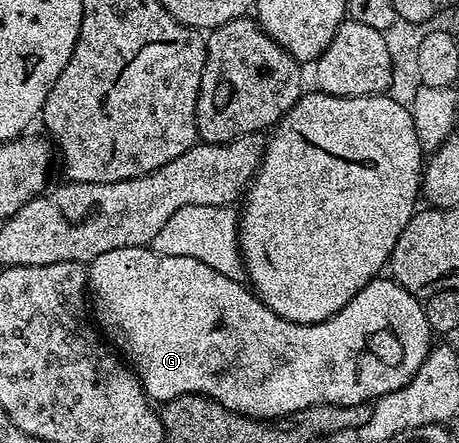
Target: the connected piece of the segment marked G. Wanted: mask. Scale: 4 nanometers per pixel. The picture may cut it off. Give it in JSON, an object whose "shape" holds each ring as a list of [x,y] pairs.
{"shape":[[[148,246],[114,248],[114,252],[102,252],[102,256],[90,263],[87,271],[90,306],[103,337],[110,342],[112,338],[111,345],[130,363],[131,369],[144,386],[144,393],[149,399],[160,404],[183,394],[205,394],[238,414],[261,420],[280,420],[285,416],[296,416],[301,410],[311,406],[363,406],[406,385],[416,375],[418,368],[422,368],[422,360],[426,360],[428,351],[434,345],[434,335],[428,328],[423,301],[406,292],[406,288],[402,288],[388,276],[373,278],[366,284],[366,288],[362,288],[362,292],[358,292],[358,296],[354,296],[354,300],[350,300],[350,304],[343,306],[332,318],[302,326],[298,322],[279,318],[243,281],[230,280],[230,276],[214,272],[210,264],[202,264],[202,260],[194,260],[190,256],[162,256]]]}

